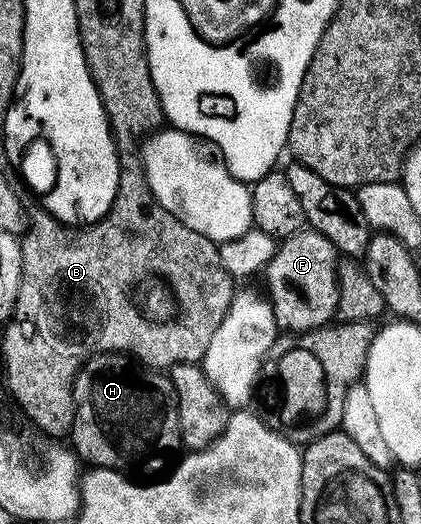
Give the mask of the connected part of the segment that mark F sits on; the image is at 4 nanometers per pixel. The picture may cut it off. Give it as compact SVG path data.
M311 227L300 228L280 241L277 253L265 267L263 279L269 287L267 299L273 308L278 329L285 334L310 332L324 328L337 316L339 286L337 285L337 247Z

